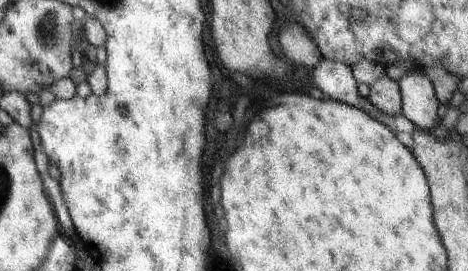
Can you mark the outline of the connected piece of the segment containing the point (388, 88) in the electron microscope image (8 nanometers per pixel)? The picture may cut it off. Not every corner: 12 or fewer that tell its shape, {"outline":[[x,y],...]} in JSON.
{"outline":[[386,75],[369,85],[367,100],[384,115],[401,113],[399,83]]}

